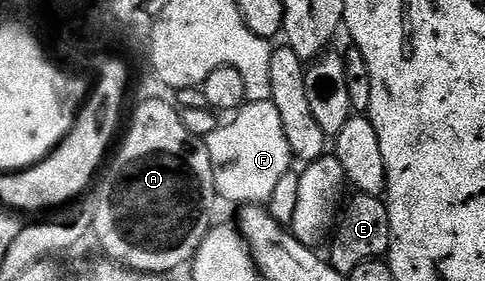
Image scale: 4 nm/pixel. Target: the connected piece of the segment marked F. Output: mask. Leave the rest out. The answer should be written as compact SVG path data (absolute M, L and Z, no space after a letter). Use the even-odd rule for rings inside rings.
M271 100L255 101L244 103L232 115L232 118L231 122L227 123L226 121L203 140L206 144L206 151L209 152L210 164L213 165L216 197L235 202L237 206L266 205L270 203L278 181L293 168L295 162L293 150L289 146L289 141L287 141L281 124L281 114Z

